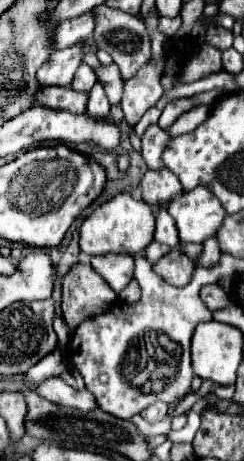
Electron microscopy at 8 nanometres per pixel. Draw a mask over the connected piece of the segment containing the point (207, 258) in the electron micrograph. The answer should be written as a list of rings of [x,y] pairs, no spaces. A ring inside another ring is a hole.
[[[210,238],[204,242],[204,252],[200,254],[200,262],[198,266],[212,266],[216,264],[220,258],[220,246],[218,246],[218,240],[216,238]]]

